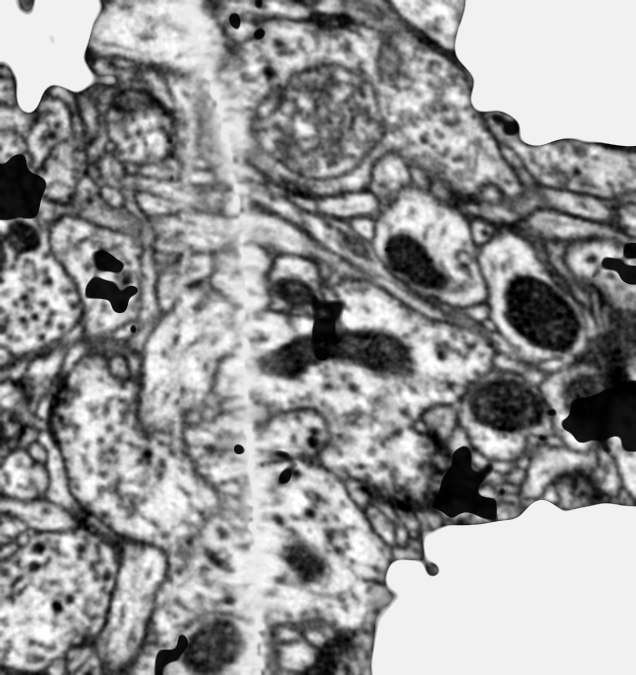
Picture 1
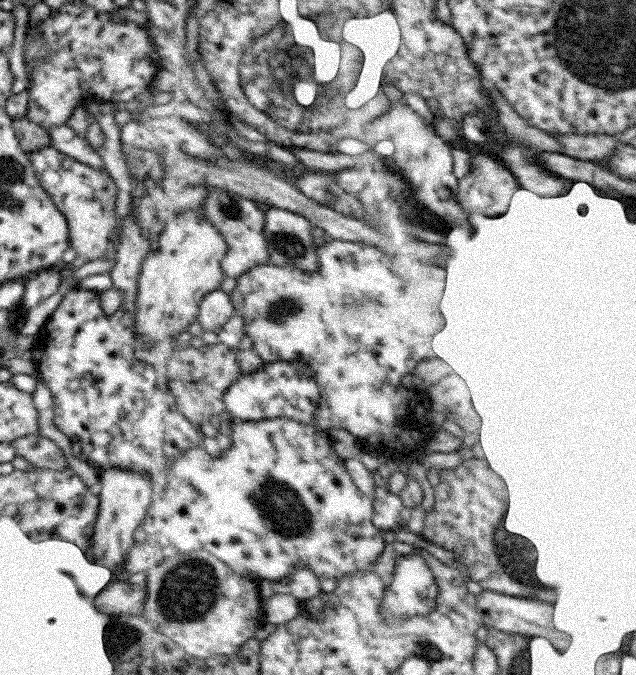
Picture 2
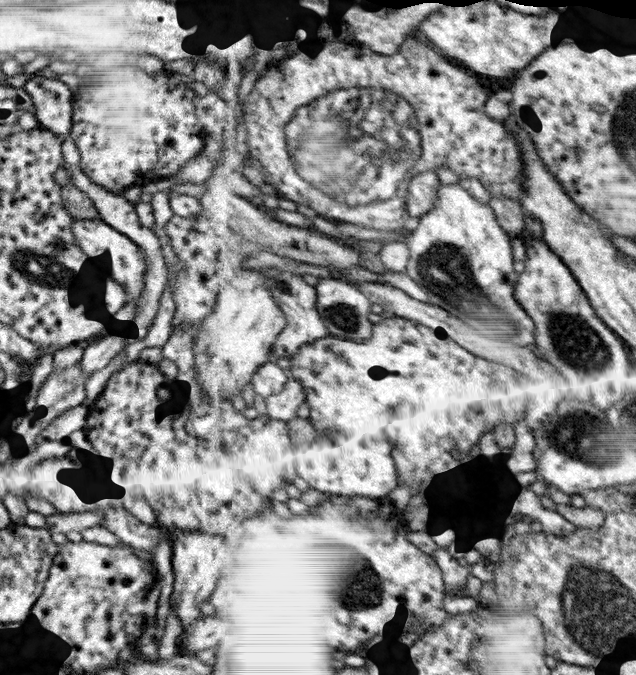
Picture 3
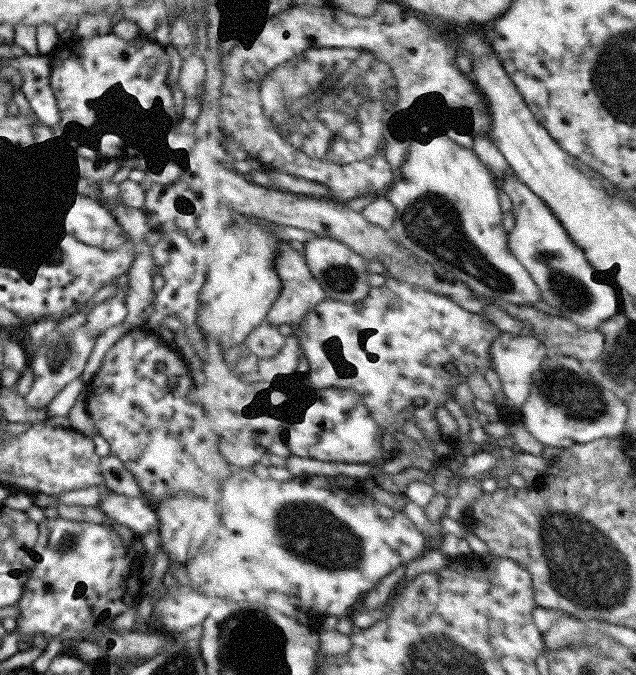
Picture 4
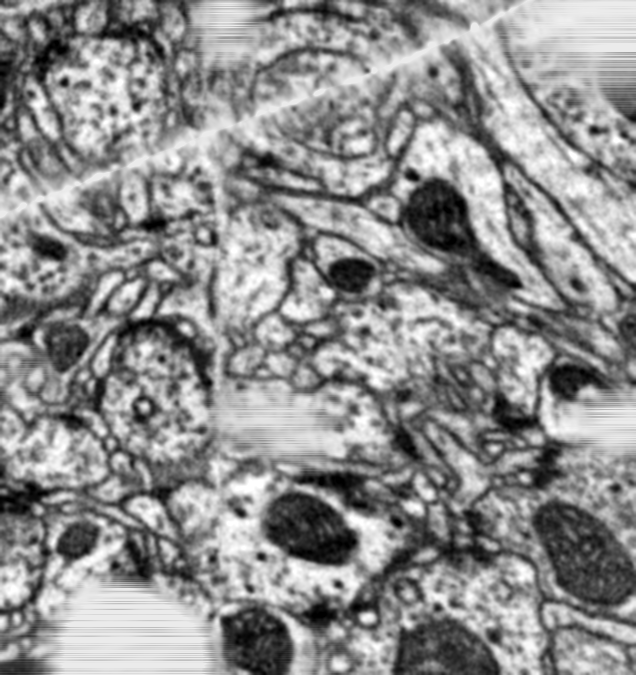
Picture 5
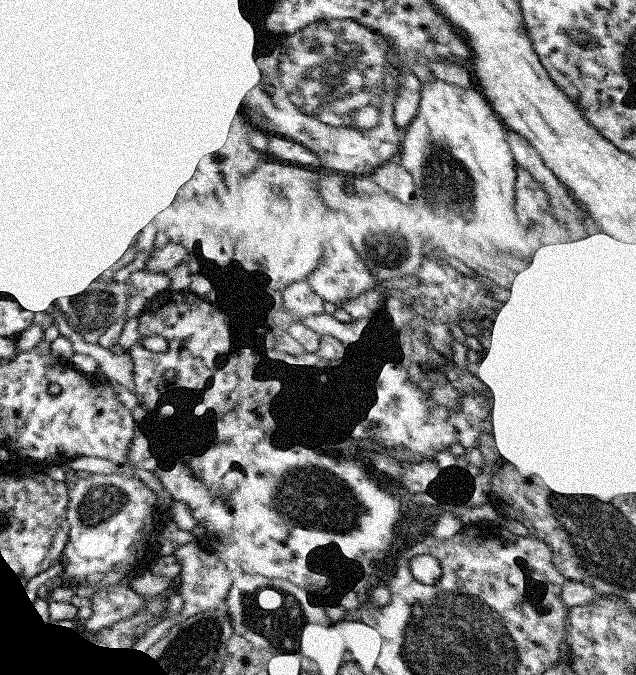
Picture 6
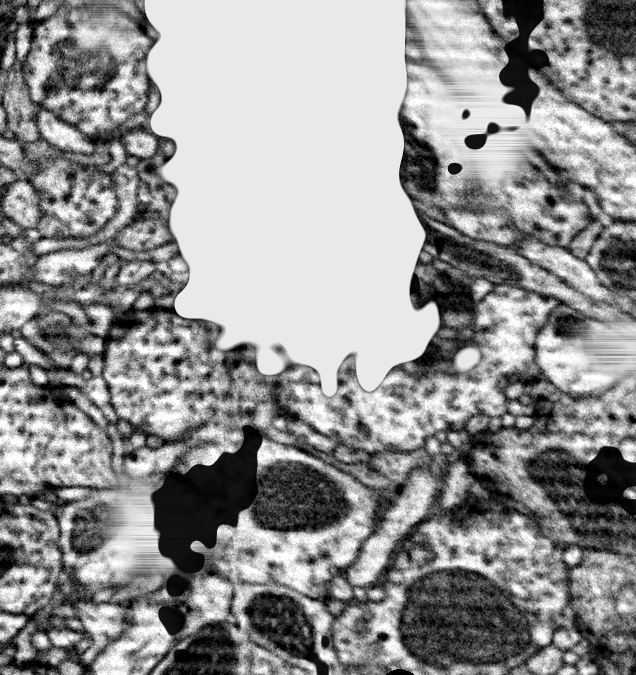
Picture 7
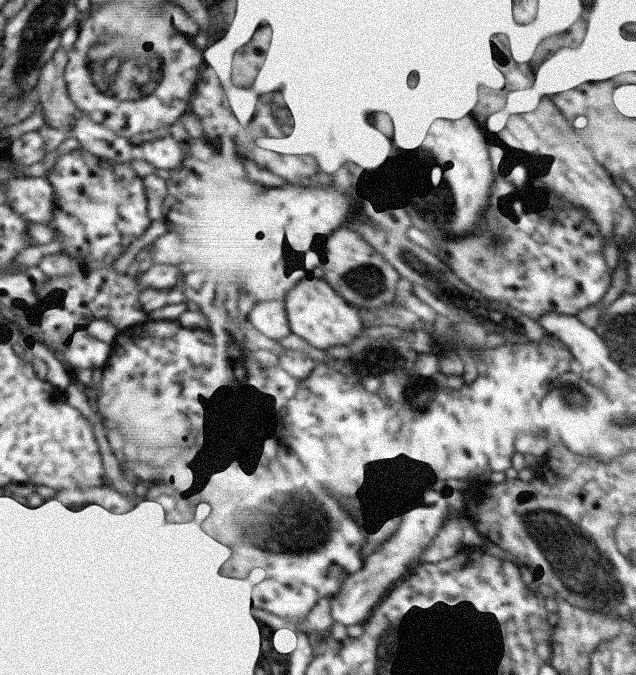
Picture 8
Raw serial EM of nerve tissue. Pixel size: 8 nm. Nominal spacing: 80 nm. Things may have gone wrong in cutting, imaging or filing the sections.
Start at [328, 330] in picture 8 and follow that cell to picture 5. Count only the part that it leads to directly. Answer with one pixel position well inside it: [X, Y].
[312, 299]

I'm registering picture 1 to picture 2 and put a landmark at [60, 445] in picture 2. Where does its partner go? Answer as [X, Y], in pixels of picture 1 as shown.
[76, 511]

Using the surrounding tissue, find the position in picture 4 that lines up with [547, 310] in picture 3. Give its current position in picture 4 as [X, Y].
[538, 261]

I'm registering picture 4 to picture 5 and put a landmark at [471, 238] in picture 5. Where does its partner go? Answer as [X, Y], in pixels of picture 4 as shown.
[464, 241]

